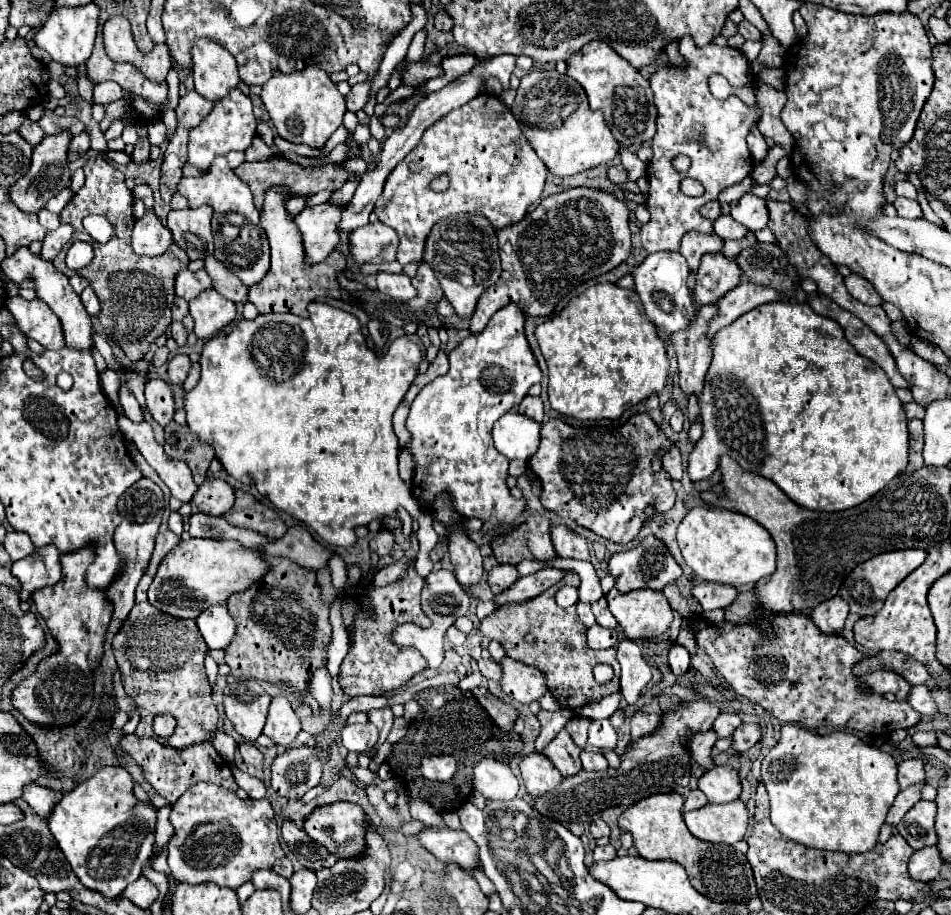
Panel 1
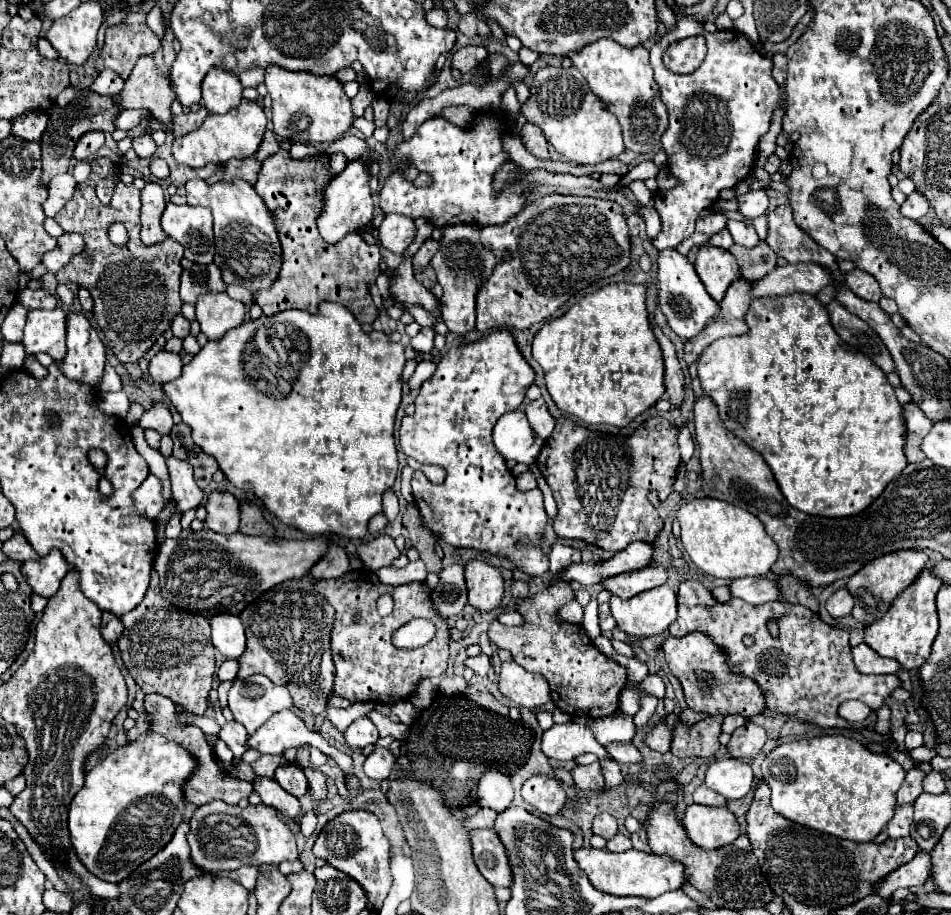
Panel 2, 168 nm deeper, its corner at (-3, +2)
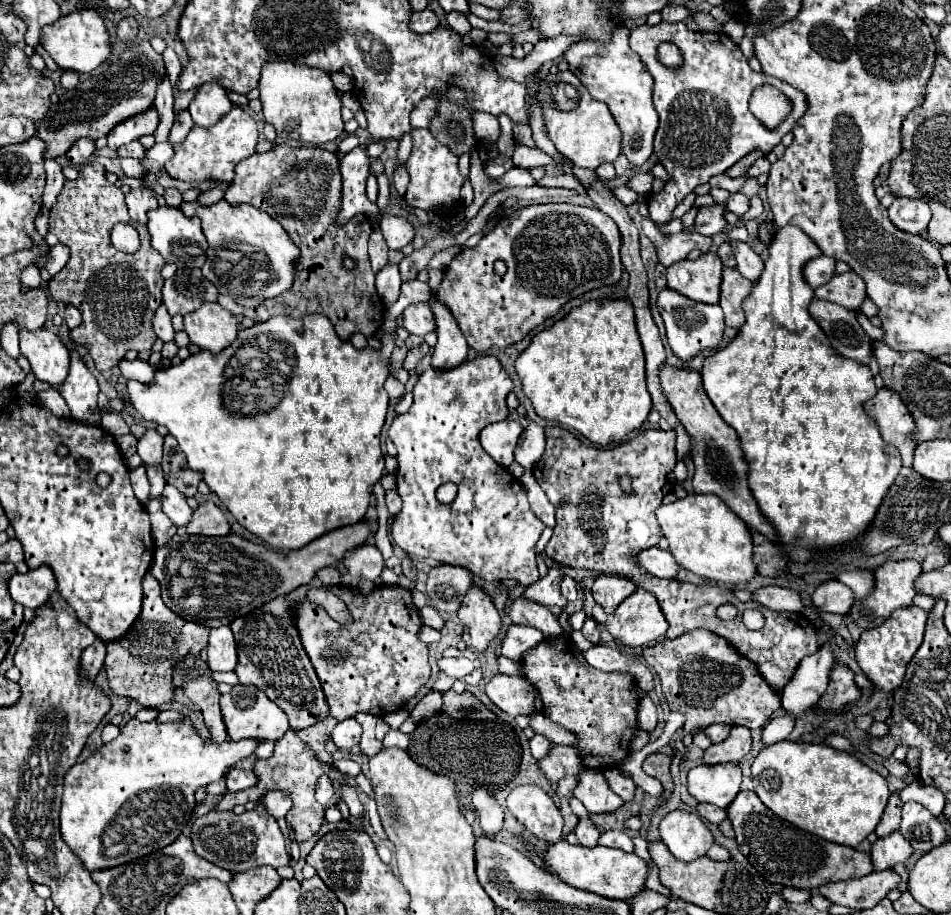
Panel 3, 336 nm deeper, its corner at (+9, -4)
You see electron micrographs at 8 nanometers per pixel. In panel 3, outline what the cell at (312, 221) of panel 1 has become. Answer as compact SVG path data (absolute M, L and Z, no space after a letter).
M353 148L347 152L339 162L341 178L343 178L343 190L341 190L341 208L335 218L335 226L347 224L353 216L373 212L377 218L379 208L367 200L365 196L365 182L369 176L369 156L365 148Z

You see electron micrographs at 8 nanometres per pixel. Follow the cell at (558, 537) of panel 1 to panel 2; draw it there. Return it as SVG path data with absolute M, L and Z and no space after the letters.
M555 544L549 552L549 562L551 562L549 572L553 576L559 576L559 572L563 572L567 566L581 562L581 552L577 548L571 548L565 544Z

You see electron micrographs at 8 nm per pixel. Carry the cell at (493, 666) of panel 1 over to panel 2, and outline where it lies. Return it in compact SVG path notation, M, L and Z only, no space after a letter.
M479 654L479 656L467 658L467 660L465 660L465 666L471 668L471 670L473 670L475 674L479 674L479 676L487 676L487 672L489 672L489 656Z

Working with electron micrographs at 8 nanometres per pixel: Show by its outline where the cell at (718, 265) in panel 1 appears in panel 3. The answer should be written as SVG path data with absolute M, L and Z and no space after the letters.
M707 252L697 260L681 260L667 268L667 286L679 294L705 304L719 302L723 264L717 254Z

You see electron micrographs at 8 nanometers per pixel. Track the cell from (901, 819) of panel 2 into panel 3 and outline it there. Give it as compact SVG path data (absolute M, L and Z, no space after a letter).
M899 830L891 832L887 838L879 838L871 848L871 860L875 870L889 870L899 862L905 862L911 856L913 848L901 836Z

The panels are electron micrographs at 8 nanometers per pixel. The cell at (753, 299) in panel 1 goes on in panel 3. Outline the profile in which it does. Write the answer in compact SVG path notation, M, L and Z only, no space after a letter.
M817 256L813 260L809 260L803 268L803 278L811 288L819 288L823 284L827 284L833 276L835 270L835 260L829 256Z

